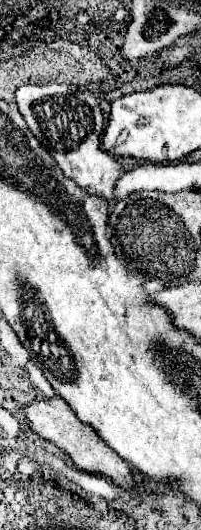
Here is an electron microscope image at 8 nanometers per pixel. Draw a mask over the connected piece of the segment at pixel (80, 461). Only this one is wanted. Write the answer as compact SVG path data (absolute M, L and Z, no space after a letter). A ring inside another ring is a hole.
M54 395L52 399L34 399L30 405L22 407L22 413L28 419L28 427L32 429L32 433L56 445L58 449L62 449L74 461L76 469L86 471L86 473L106 475L124 489L130 489L134 485L132 471L128 469L126 461L122 461L118 453L110 451L110 447L106 447L106 443L98 437L98 433L92 427L86 427L84 423L80 423L76 413L68 407L68 403L62 397Z

